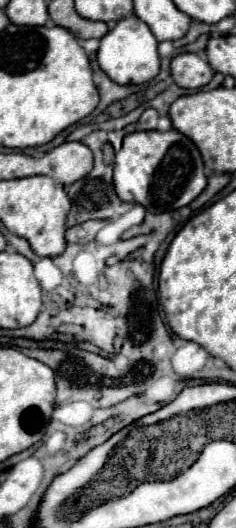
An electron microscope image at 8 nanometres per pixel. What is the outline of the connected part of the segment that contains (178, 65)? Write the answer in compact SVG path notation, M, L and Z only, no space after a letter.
M178 54L172 58L172 78L180 88L196 90L206 86L214 76L214 70L206 60L196 54Z

